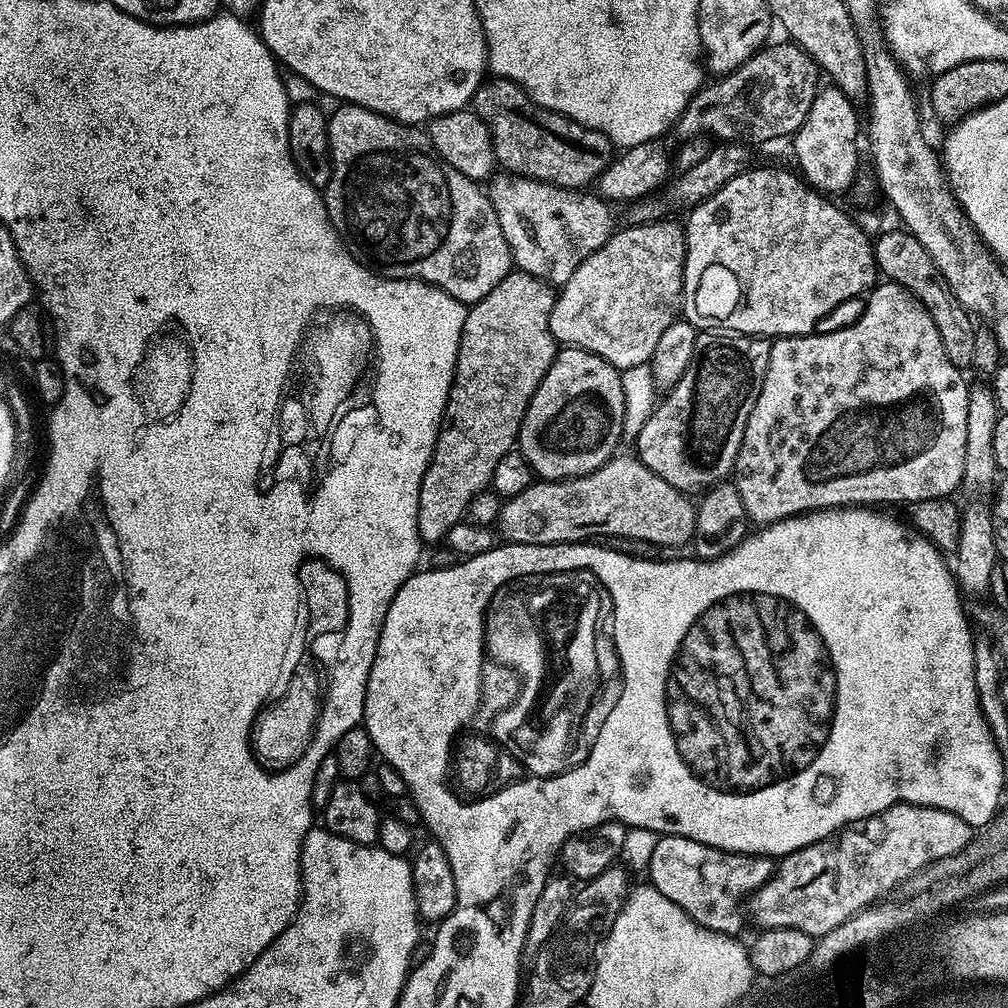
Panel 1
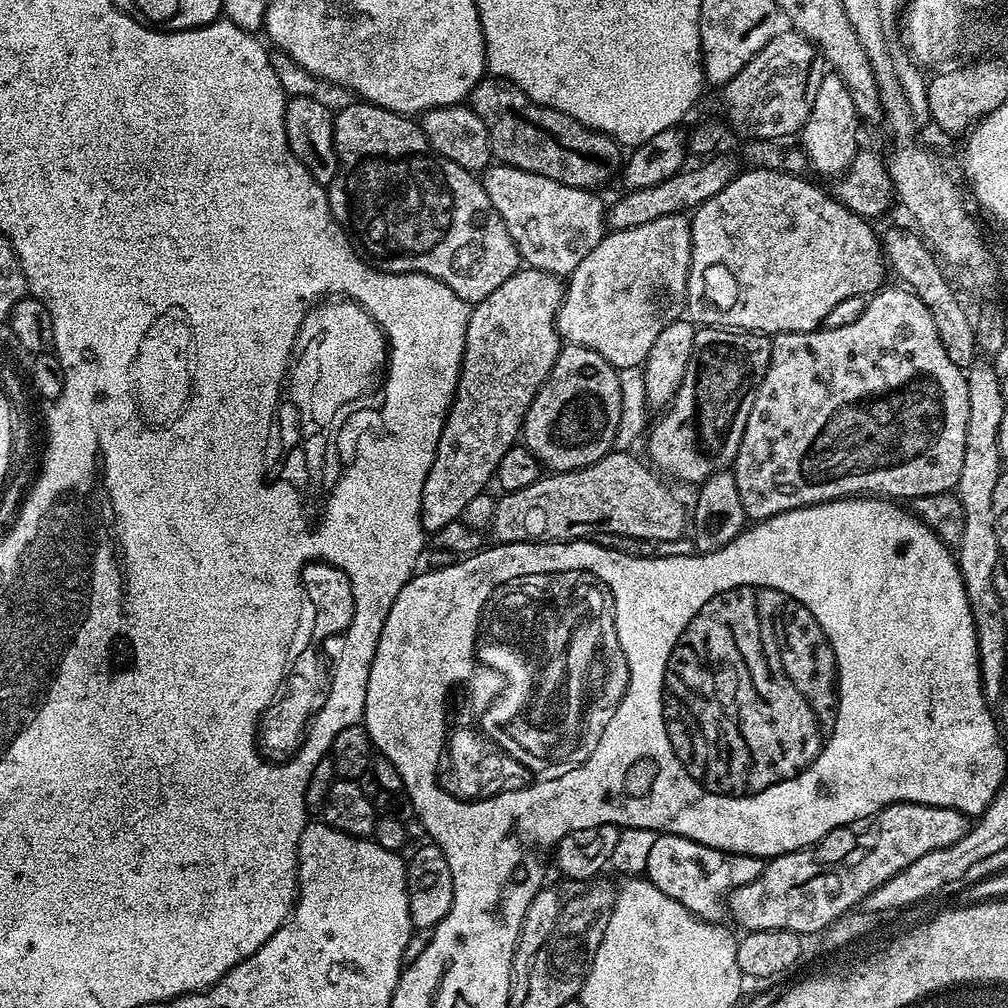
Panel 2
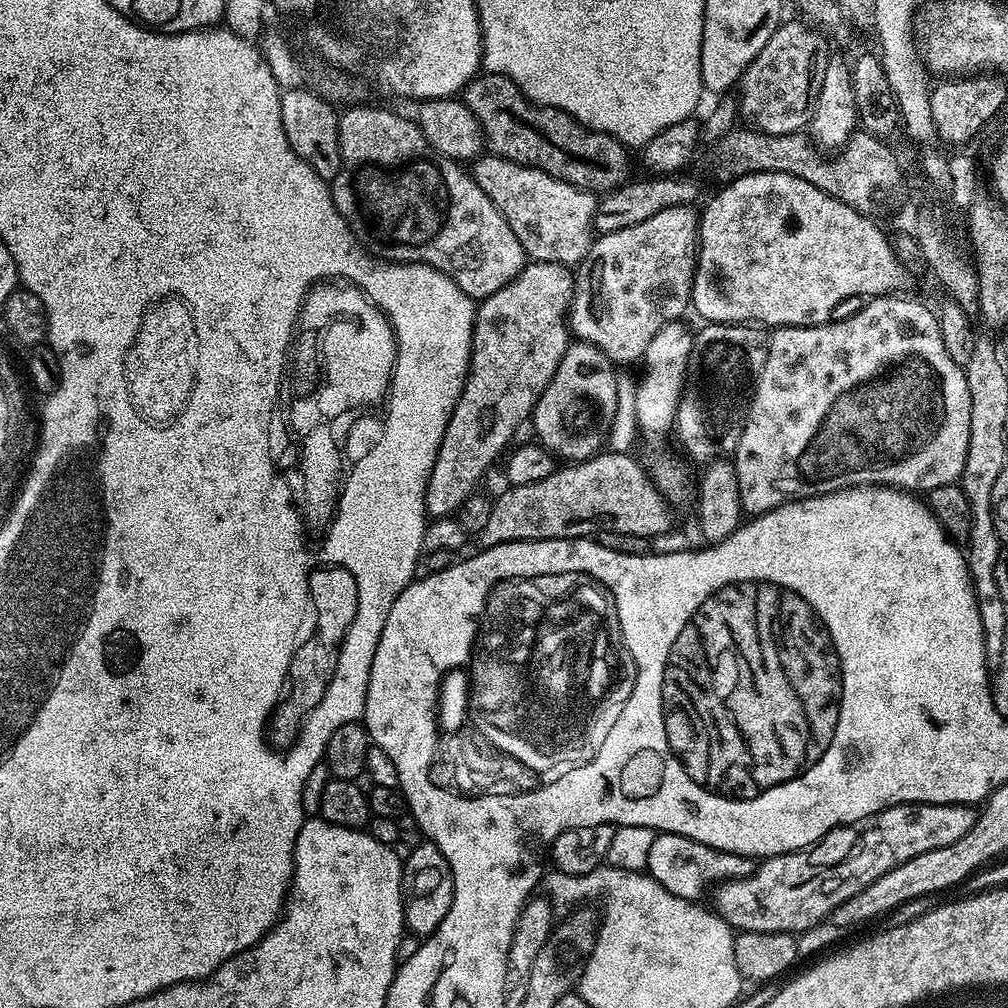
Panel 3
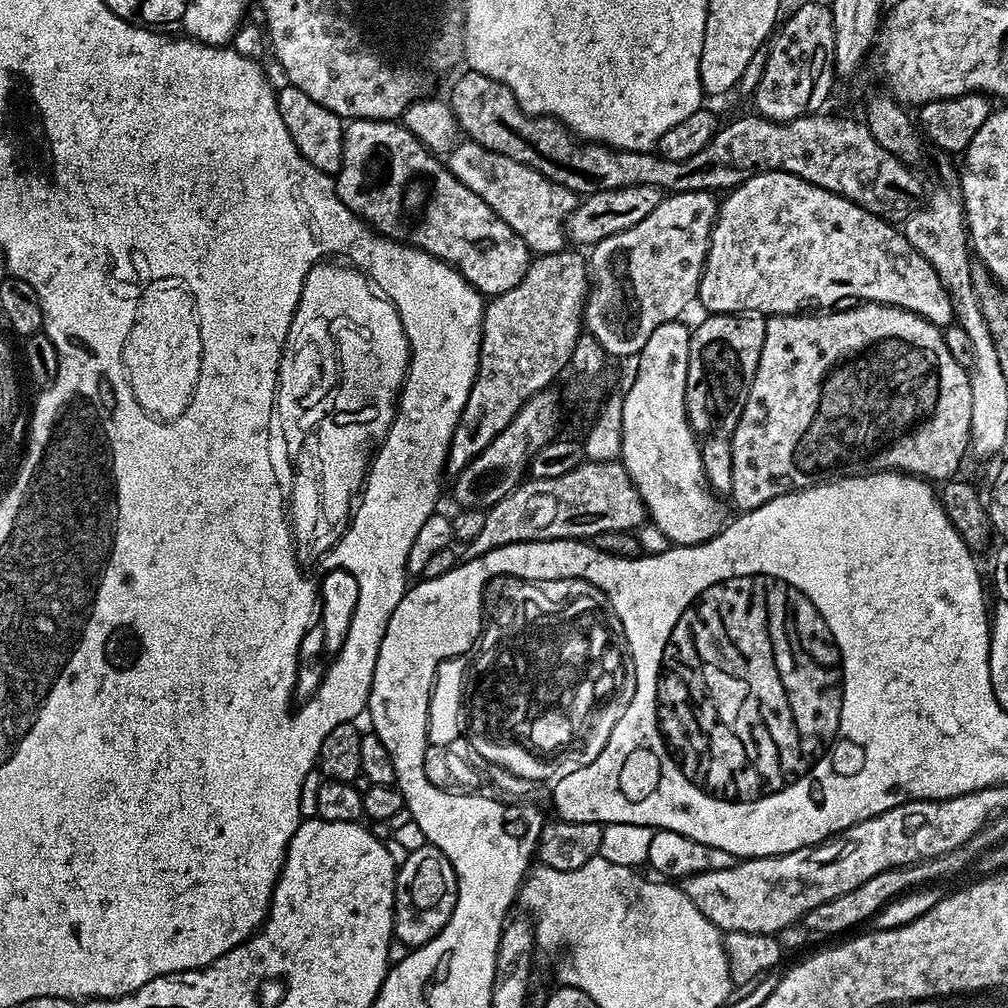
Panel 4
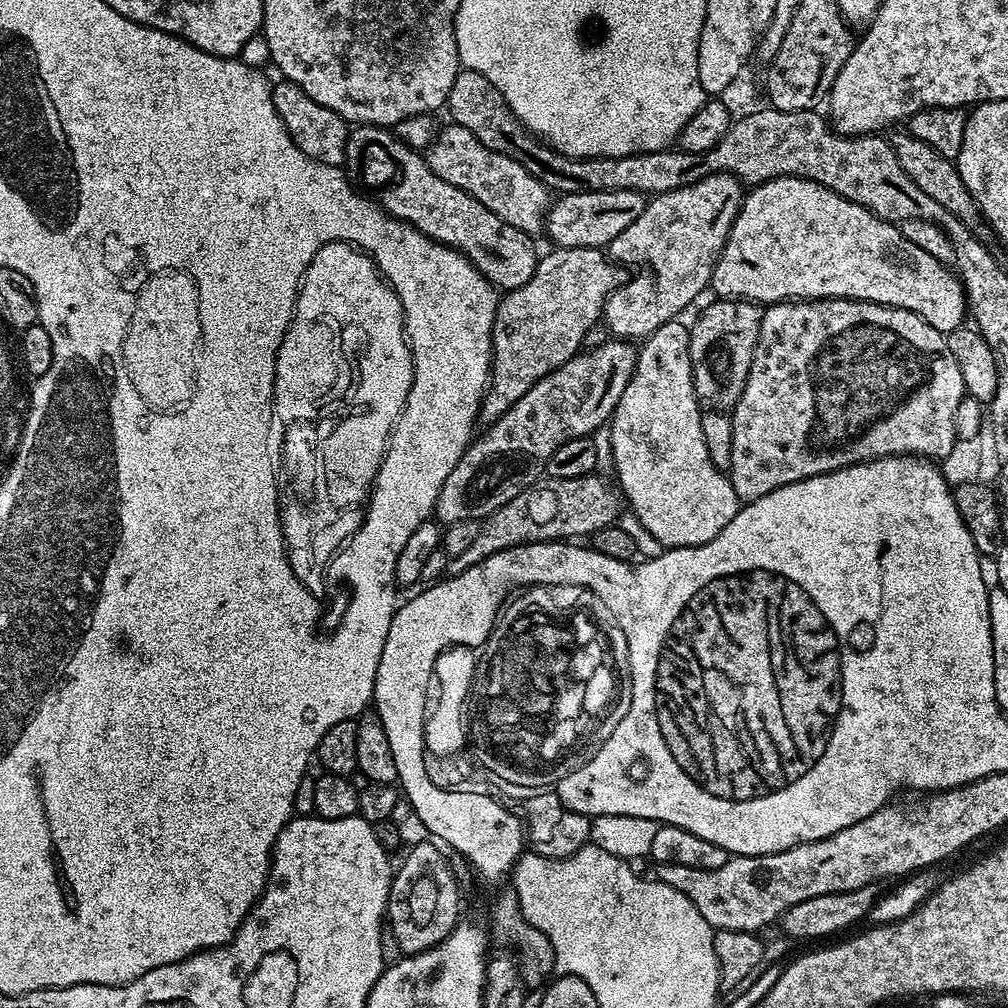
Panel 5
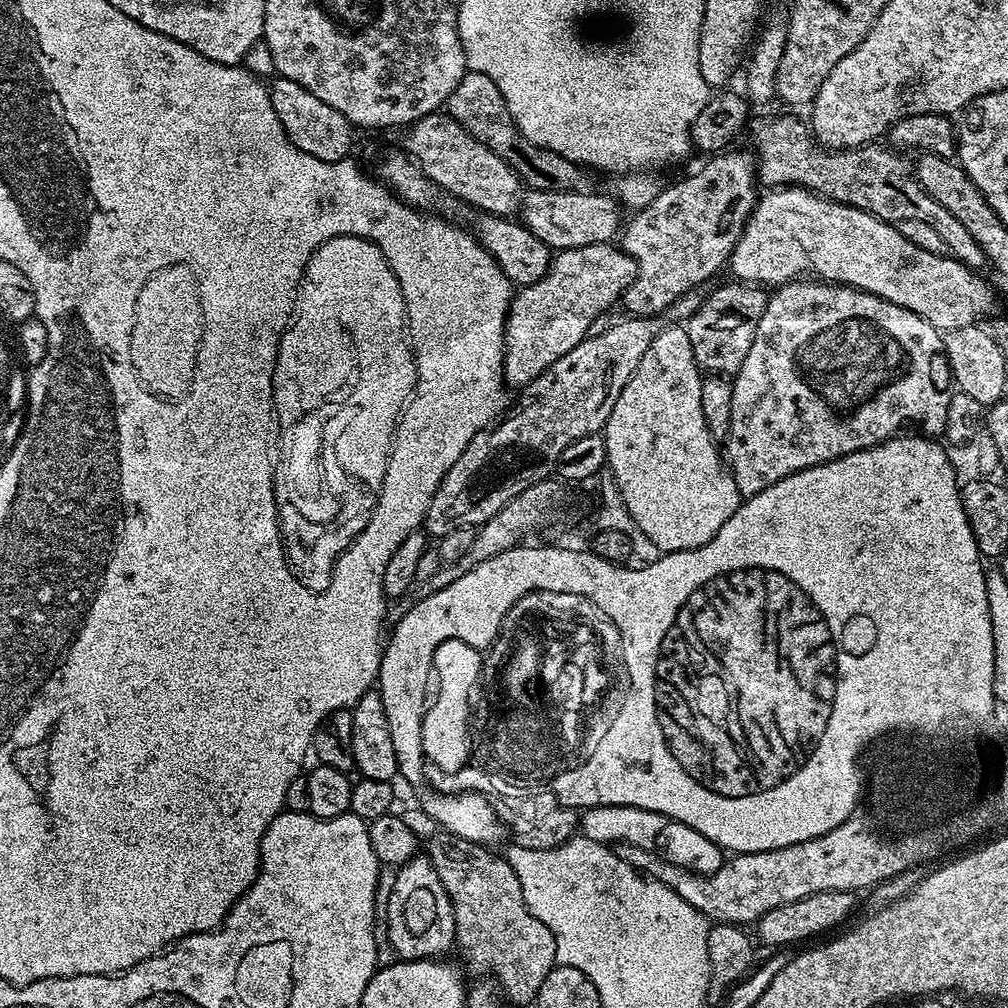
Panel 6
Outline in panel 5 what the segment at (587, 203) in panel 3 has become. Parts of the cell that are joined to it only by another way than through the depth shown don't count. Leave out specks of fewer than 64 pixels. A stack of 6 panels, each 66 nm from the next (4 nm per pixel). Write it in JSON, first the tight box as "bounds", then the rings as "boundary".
{"bounds":[423,122,550,234],"boundary":[[[448,122],[444,129],[441,127],[423,153],[423,158],[430,170],[438,174],[438,178],[478,198],[478,202],[482,202],[486,210],[498,214],[502,222],[510,222],[510,226],[529,234],[536,234],[536,231],[540,232],[545,227],[550,207],[550,189],[538,182],[538,178],[534,178],[526,166],[518,166],[514,158],[506,158],[506,154],[498,154],[482,146],[482,142],[478,142],[478,138],[474,138],[474,134],[470,134],[470,130],[461,124]]]}

